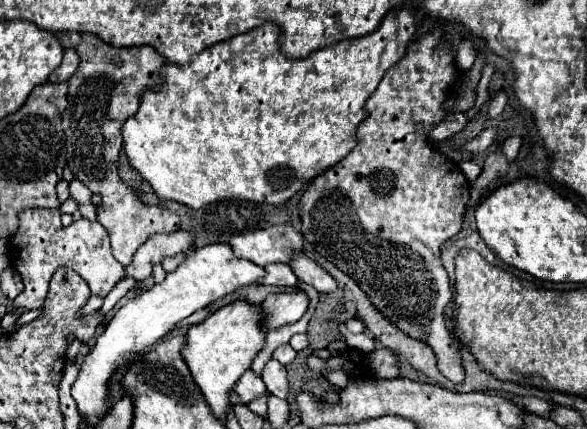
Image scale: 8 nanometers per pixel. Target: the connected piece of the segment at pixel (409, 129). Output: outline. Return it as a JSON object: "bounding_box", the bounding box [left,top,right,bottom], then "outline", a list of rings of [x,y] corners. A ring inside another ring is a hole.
{"bounding_box":[299,26,469,384],"outline":[[[441,26],[423,34],[409,46],[407,56],[385,72],[381,84],[367,100],[365,108],[369,116],[359,126],[357,148],[309,184],[299,202],[299,212],[305,240],[313,244],[323,258],[349,274],[389,322],[411,338],[429,344],[437,356],[439,372],[453,384],[461,384],[465,380],[461,342],[453,338],[449,330],[451,326],[445,322],[449,318],[447,312],[453,302],[453,290],[441,264],[441,244],[455,236],[463,226],[469,180],[453,160],[437,152],[429,142],[429,132],[435,122],[443,122],[449,114],[443,108],[443,102],[457,80],[453,50],[441,40],[441,36]]]}

